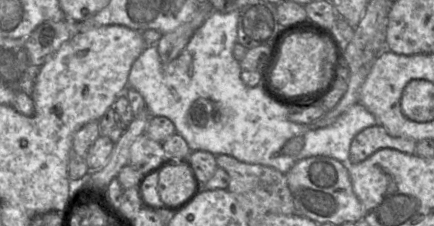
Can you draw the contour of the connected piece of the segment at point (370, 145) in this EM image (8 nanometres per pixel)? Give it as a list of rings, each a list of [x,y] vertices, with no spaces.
[[[374,125],[363,129],[353,138],[350,145],[349,163],[360,163],[383,148],[415,154],[416,144],[417,142],[411,139],[393,137],[382,126]]]

